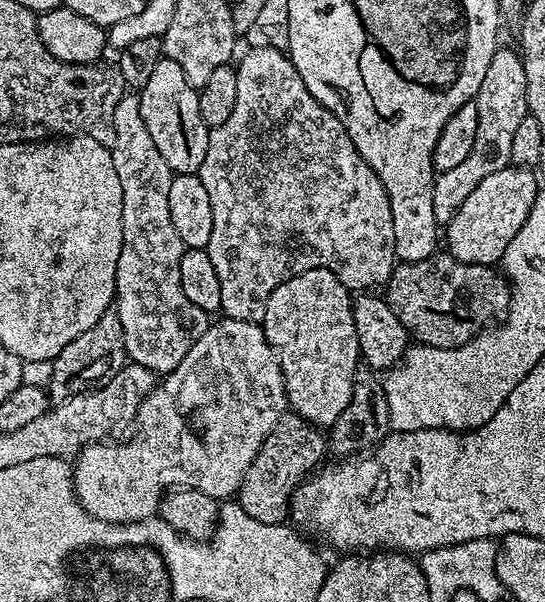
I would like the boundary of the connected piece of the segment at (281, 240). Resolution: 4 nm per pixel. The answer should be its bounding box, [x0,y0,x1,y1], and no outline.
[197,47,396,323]

